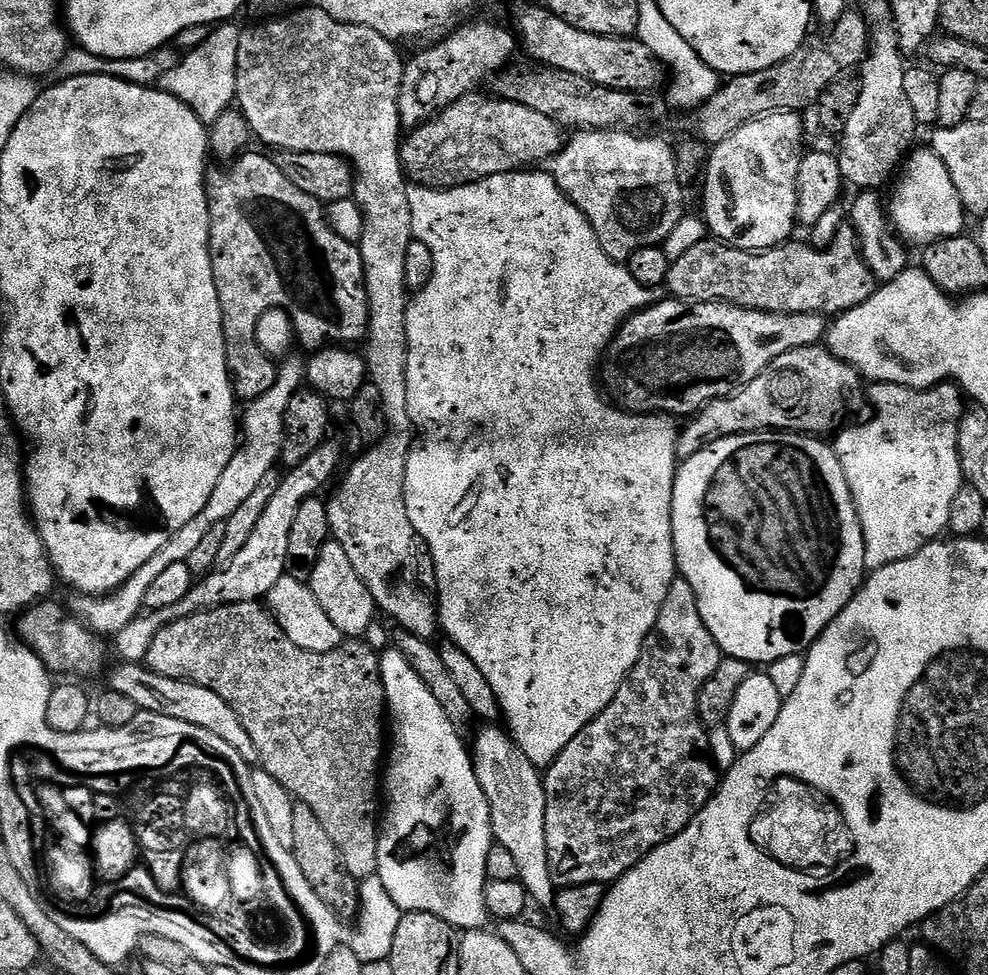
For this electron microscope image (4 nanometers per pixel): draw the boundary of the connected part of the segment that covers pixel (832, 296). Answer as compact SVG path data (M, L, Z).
M848 222L825 248L814 248L808 242L785 242L764 252L747 252L729 248L715 238L707 239L690 245L680 257L672 260L666 288L675 299L693 304L733 304L746 310L783 316L818 314L835 318L841 312L854 310L854 306L862 306L878 287L878 281L860 253L856 231Z

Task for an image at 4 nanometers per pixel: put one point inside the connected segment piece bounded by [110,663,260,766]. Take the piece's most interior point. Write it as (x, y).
(182, 699)

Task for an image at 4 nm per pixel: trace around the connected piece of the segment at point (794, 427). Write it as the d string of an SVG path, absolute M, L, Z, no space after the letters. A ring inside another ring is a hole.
M824 346L811 348L795 348L782 358L774 358L758 378L743 385L724 400L713 400L707 404L701 412L696 413L683 425L680 432L680 441L676 444L677 457L687 458L698 454L698 450L706 450L714 442L731 436L741 436L747 432L799 432L801 434L824 434L828 432L844 416L844 391L852 388L858 381L858 373L855 368L843 364L836 355L828 351Z

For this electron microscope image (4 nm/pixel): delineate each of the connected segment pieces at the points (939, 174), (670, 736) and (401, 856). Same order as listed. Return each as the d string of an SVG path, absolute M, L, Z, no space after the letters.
M913 151L907 157L895 184L892 200L890 196L886 204L886 216L895 235L905 245L927 246L936 240L958 236L965 231L964 203L958 198L958 190L954 190L954 182L950 178L950 170L946 170L946 162L942 162L936 152Z
M683 578L673 580L670 590L666 590L666 602L662 602L658 622L644 643L644 649L634 670L630 670L618 694L614 694L614 702L610 702L610 706L606 706L606 710L598 714L598 718L590 721L577 734L574 742L570 742L570 746L566 746L566 750L562 750L562 754L558 754L558 758L543 773L546 790L546 854L550 862L552 881L555 882L557 889L583 884L611 885L625 876L638 862L642 862L642 858L650 855L655 848L682 834L682 830L686 830L686 826L690 826L692 819L710 802L718 787L718 772L716 776L712 756L708 753L709 729L700 721L698 714L698 694L702 686L706 686L710 674L718 670L721 659L722 653L718 642L714 642L714 634L706 630L706 622L702 622L702 614L698 614L698 598L694 594L694 589L690 587L690 582L686 582Z
M389 650L380 656L380 677L384 687L384 702L386 705L386 716L390 721L390 747L386 752L386 767L382 772L382 800L386 807L382 812L382 831L378 842L378 866L376 875L380 877L382 886L386 886L386 894L394 898L394 902L400 907L401 913L405 912L429 912L438 918L442 918L452 928L457 930L476 930L481 927L480 912L482 916L482 885L488 880L486 874L486 854L490 854L494 843L492 835L492 819L490 818L490 806L486 802L486 794L482 794L482 786L476 777L476 771L472 765L469 749L466 747L461 733L446 718L442 706L434 699L434 694L426 690L422 678L414 674L410 662L402 658L402 654L395 650Z

